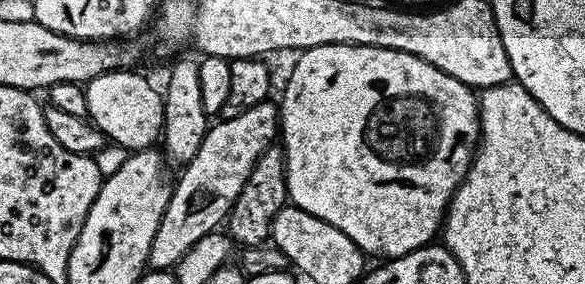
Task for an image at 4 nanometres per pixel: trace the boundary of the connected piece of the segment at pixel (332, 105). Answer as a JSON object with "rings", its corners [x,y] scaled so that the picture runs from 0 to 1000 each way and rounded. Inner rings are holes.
{"rings":[[[578,151],[526,165],[506,208],[511,211],[506,215],[504,239],[491,278],[491,310],[484,320],[484,363],[475,366],[480,514],[491,570],[491,683],[496,711],[521,750],[535,750],[535,764],[549,764],[549,778],[562,778],[562,792],[583,806],[583,820],[600,838],[629,901],[655,898],[648,905],[677,912],[682,898],[697,898],[715,870],[732,866],[742,845],[737,838],[752,824],[764,725],[771,718],[771,701],[797,623],[798,599],[805,592],[805,567],[822,504],[819,356],[814,324],[781,285],[781,271],[768,271],[768,257],[761,257],[747,229],[733,229],[733,215],[697,180]]]}

